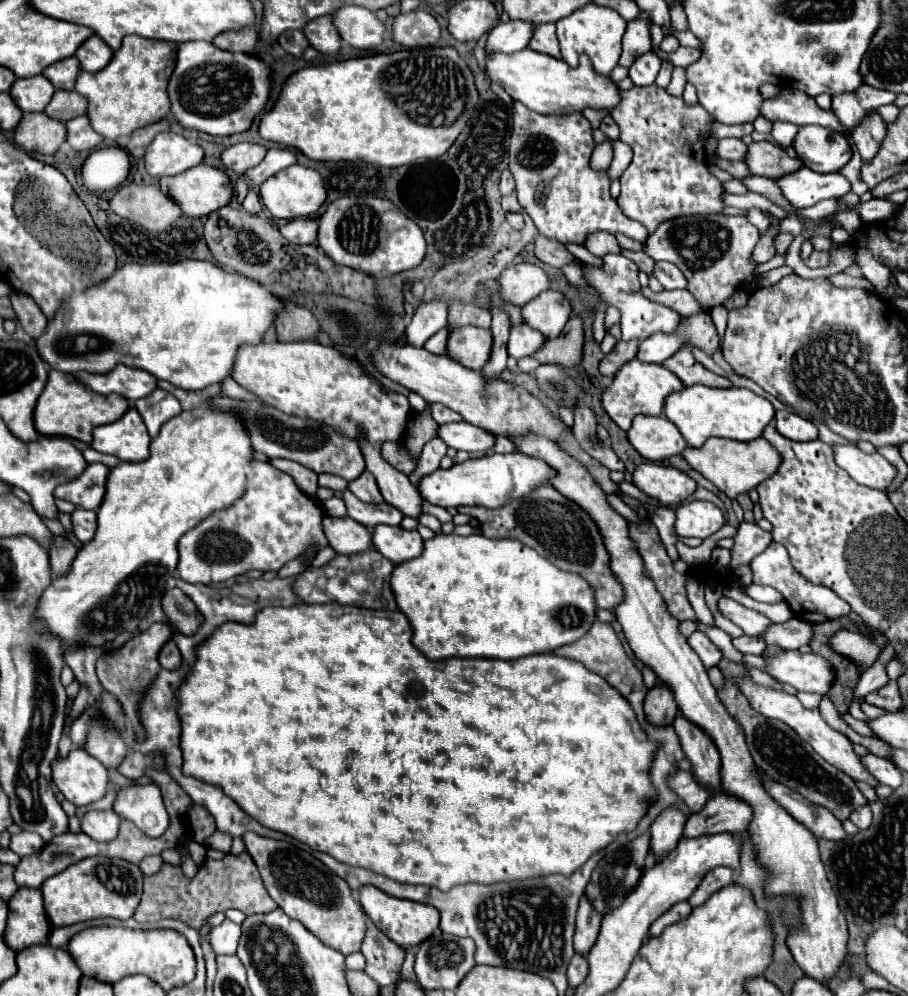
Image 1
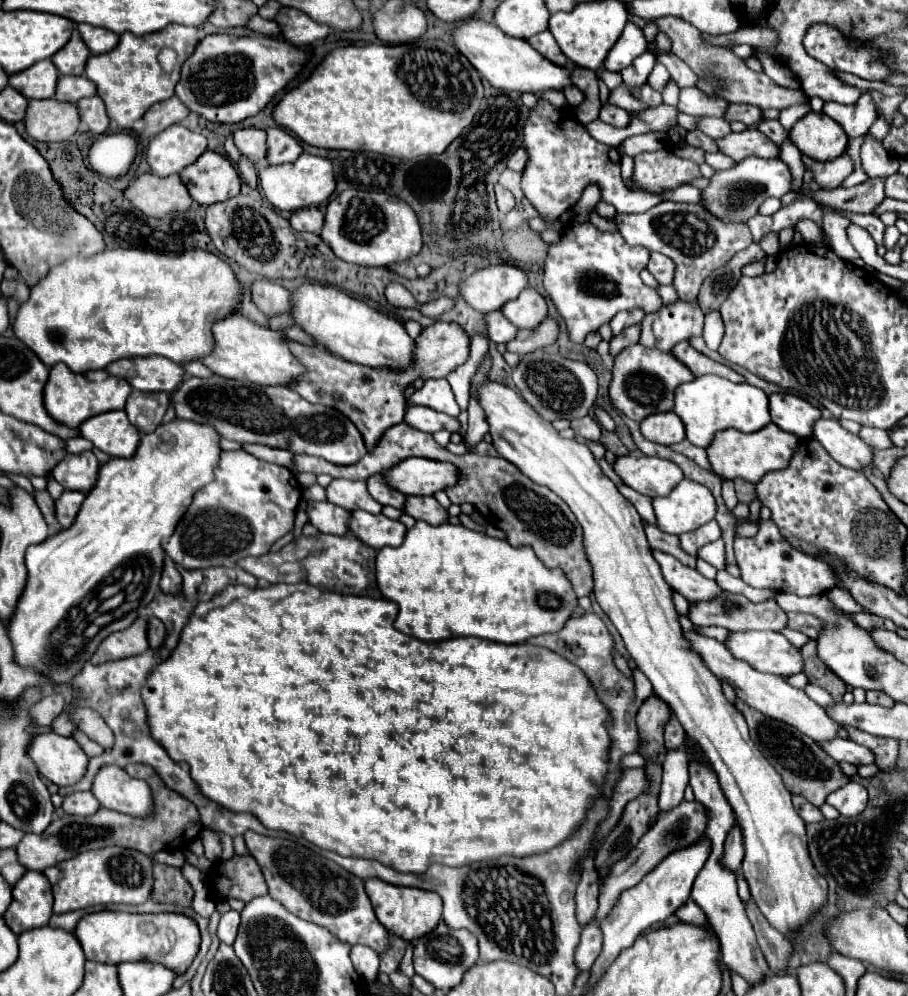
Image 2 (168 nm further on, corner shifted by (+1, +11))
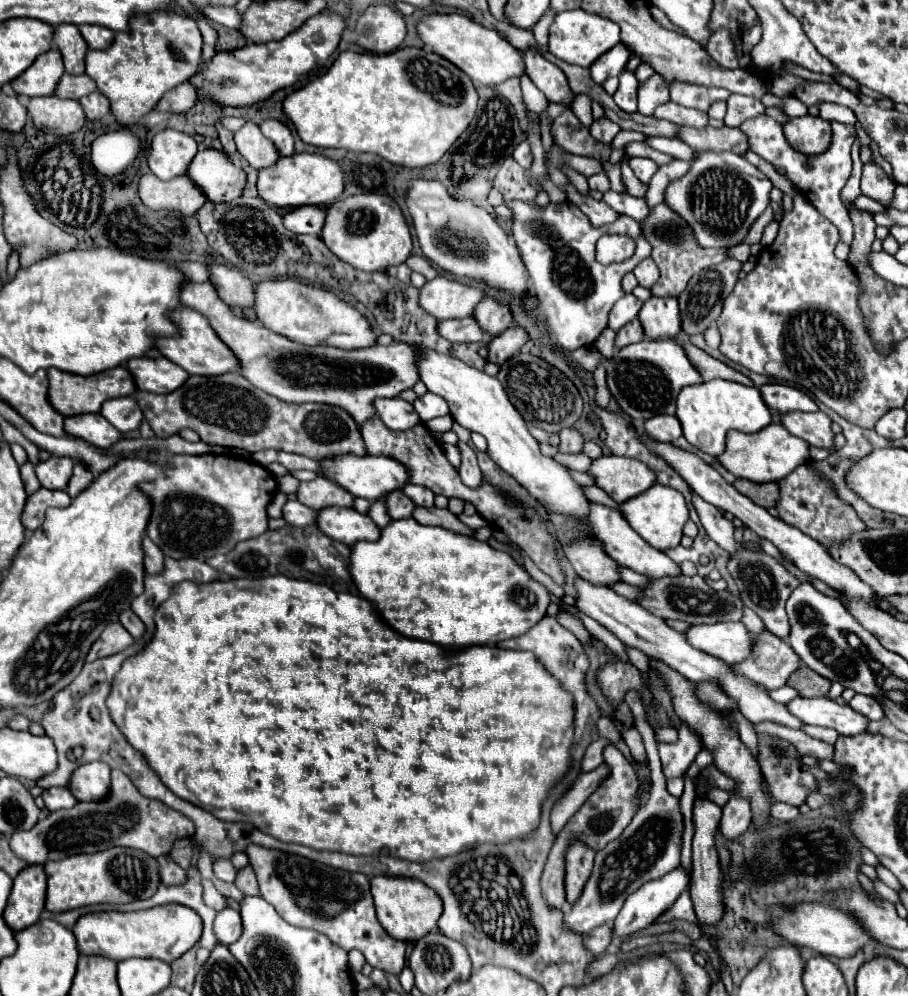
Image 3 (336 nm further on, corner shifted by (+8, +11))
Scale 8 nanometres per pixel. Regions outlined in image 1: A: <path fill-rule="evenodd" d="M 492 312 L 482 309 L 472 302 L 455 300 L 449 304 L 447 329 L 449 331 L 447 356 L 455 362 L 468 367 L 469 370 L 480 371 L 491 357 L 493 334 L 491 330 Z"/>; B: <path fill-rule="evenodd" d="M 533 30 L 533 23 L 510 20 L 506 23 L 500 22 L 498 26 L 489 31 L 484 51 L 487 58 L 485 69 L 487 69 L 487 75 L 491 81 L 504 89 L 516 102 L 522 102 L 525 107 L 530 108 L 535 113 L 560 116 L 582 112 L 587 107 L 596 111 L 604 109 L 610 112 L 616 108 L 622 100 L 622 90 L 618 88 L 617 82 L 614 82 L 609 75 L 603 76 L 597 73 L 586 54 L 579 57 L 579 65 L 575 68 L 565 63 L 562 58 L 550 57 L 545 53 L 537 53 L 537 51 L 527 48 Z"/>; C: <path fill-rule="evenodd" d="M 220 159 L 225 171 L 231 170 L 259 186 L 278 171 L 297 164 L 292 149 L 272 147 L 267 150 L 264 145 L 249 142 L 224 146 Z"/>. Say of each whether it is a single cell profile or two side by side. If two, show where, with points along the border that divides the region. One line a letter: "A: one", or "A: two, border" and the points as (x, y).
A: two, border (490, 328), (469, 324), (449, 332)
B: two, border (526, 48), (524, 47), (509, 53), (494, 53), (487, 58)
C: two, border (267, 150), (263, 158), (257, 164), (248, 168), (243, 175)

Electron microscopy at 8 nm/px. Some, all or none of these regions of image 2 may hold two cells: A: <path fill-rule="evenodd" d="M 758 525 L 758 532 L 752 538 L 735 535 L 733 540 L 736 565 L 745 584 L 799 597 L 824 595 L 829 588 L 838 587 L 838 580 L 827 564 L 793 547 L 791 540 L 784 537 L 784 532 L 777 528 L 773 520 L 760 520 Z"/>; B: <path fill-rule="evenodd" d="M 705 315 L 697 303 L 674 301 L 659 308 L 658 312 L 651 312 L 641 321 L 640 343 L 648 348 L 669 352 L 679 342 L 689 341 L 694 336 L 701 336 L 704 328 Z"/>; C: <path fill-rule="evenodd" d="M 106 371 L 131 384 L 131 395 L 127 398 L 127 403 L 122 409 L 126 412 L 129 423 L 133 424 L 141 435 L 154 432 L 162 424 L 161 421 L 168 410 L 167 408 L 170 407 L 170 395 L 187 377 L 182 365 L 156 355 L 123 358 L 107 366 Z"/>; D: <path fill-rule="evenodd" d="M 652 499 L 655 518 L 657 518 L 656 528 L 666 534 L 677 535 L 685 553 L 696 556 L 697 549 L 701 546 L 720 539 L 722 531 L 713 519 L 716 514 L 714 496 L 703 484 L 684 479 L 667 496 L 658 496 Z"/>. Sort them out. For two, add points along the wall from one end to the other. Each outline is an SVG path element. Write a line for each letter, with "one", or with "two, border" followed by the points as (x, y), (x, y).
A: one
B: one
C: two, border (132, 389), (164, 391), (169, 395)
D: two, border (713, 520), (711, 519), (678, 536)

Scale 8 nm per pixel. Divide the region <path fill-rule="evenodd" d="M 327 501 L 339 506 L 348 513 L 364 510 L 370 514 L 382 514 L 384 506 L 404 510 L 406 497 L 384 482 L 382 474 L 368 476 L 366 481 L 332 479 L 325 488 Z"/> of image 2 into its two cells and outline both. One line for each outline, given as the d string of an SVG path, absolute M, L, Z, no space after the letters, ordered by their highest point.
M382 474L368 476L366 483L369 495L373 497L373 500L379 502L381 506L389 505L393 506L393 508L404 510L406 504L405 495L401 494L401 492L397 492L394 488L387 486Z
M332 479L331 483L325 488L327 501L339 506L348 513L355 510L364 510L370 514L382 514L384 506L373 500L369 495L366 481Z

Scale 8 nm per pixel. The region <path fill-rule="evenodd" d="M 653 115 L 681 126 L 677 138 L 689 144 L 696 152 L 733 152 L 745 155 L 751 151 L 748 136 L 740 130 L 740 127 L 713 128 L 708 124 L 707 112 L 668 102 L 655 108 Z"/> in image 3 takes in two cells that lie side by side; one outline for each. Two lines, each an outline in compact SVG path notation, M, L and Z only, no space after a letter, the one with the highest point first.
M668 102L662 104L662 106L658 106L658 108L655 108L653 115L658 119L673 122L681 127L702 129L707 128L709 125L709 114L707 114L707 112L685 108L674 102Z
M712 126L697 129L691 127L680 127L678 137L685 144L689 144L696 152L733 152L745 155L751 151L748 136L738 128L717 129Z

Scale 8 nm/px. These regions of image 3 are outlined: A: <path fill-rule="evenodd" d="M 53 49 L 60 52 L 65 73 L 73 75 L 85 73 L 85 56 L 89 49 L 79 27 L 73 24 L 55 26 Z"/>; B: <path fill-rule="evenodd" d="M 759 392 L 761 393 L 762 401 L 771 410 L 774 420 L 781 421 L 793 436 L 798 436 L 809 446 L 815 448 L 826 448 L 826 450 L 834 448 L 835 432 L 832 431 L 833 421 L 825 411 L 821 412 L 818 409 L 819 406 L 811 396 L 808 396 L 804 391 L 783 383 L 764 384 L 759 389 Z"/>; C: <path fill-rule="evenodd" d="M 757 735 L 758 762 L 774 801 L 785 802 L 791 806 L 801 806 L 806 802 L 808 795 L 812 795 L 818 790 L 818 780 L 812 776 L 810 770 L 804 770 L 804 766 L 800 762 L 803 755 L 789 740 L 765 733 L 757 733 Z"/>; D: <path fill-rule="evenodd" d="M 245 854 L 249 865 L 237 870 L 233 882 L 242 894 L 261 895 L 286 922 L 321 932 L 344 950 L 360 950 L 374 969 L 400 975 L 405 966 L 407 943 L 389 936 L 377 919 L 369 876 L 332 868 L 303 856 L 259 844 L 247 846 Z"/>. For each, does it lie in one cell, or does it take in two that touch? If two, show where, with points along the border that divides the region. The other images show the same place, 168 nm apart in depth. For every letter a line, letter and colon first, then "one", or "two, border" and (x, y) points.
A: one
B: two, border (818, 409), (809, 412), (790, 411), (781, 420)
C: one
D: two, border (249, 864), (255, 874), (259, 894)

